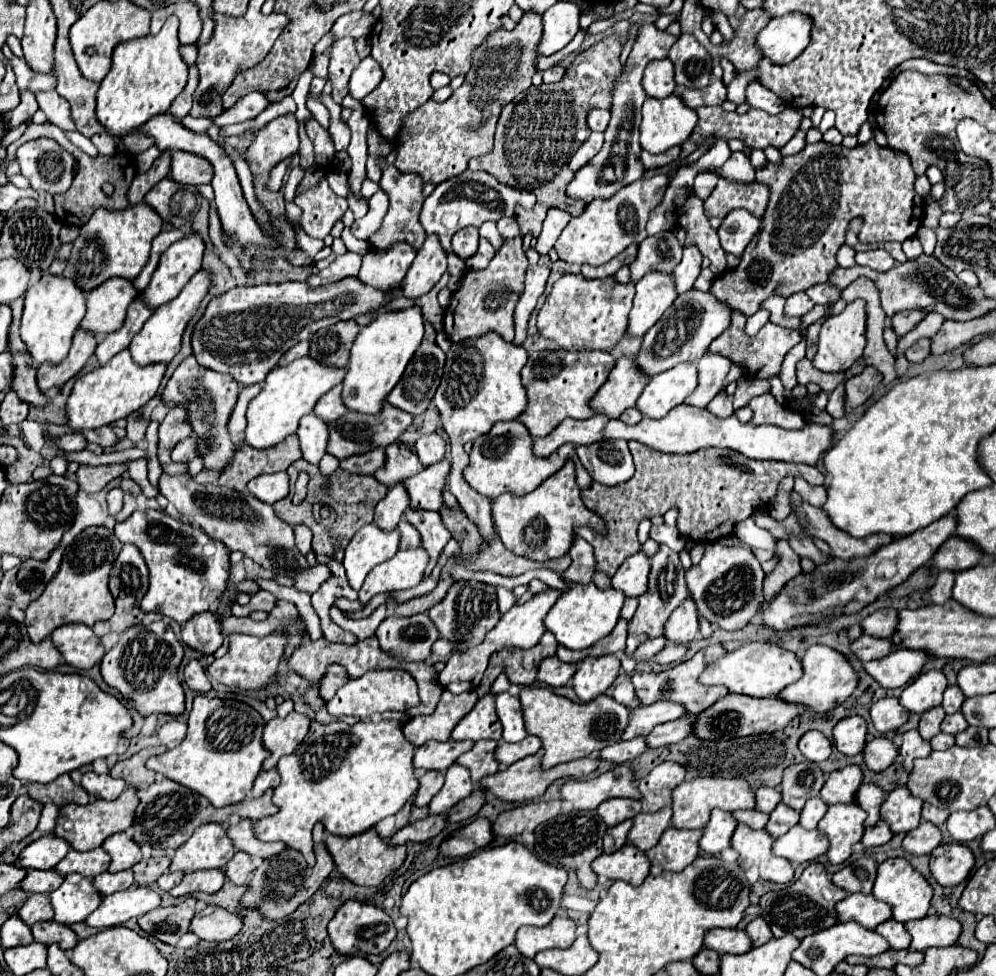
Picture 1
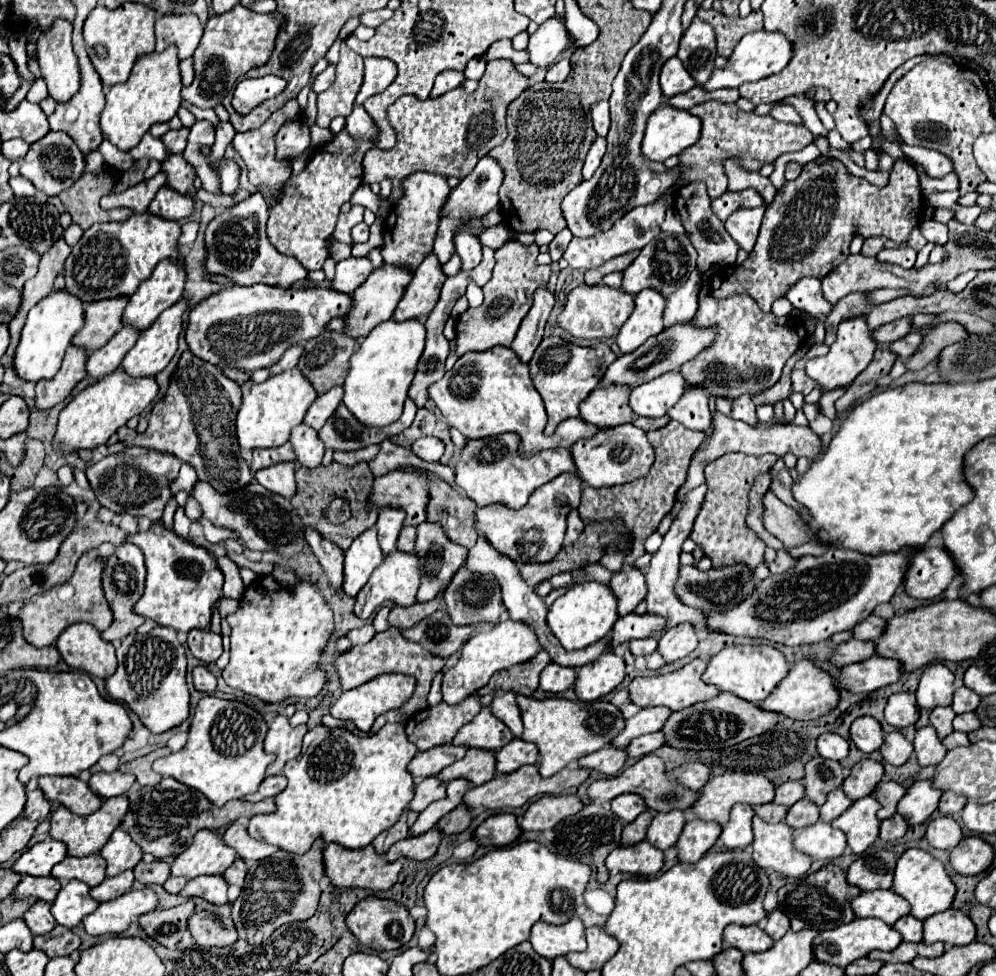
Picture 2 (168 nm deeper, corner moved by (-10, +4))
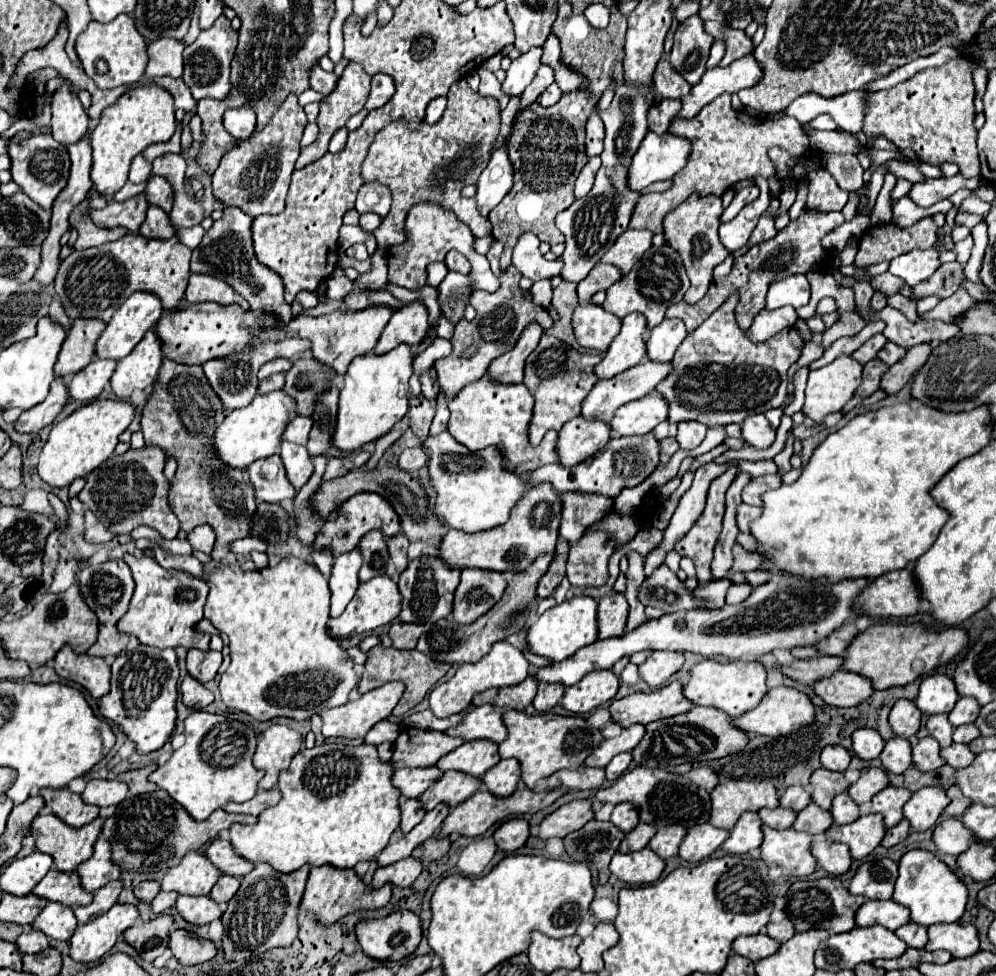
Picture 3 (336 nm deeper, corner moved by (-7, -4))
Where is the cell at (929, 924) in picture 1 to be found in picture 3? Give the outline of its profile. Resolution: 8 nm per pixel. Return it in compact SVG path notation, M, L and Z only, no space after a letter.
M947 923L929 927L927 951L945 949L953 957L971 957L979 951L979 935L971 923Z

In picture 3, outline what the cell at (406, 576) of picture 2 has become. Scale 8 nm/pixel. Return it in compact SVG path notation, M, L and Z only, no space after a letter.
M383 573L383 575L377 575L365 583L359 585L355 597L351 599L351 603L347 605L345 613L341 617L335 617L327 623L329 627L329 633L331 637L335 639L347 639L347 637L353 637L353 635L361 635L361 633L367 633L367 631L373 631L381 625L387 625L391 621L395 621L401 613L401 593L399 593L399 587L397 587L397 581L391 579L391 575Z

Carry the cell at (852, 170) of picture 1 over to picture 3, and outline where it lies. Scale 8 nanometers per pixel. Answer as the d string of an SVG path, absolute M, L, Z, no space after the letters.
M803 209L799 219L791 221L785 229L777 231L777 235L773 239L761 241L759 245L753 245L745 255L737 257L733 263L731 273L725 279L715 279L707 291L707 295L697 301L695 305L687 305L683 301L671 305L667 309L665 317L681 317L685 321L687 331L693 331L695 327L699 327L731 293L739 291L741 293L741 301L737 305L737 323L741 329L749 329L755 315L765 307L765 295L769 289L769 283L773 281L781 281L789 275L795 273L807 273L813 269L819 269L825 265L829 251L821 245L821 239L825 235L829 235L833 229L837 229L841 225L841 213L837 211L829 211L829 213L821 213L819 209L811 211L811 209Z

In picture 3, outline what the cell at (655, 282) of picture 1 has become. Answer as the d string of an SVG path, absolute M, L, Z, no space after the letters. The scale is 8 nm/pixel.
M629 313L623 319L623 327L619 335L613 339L613 343L607 349L607 355L603 361L595 367L595 373L599 379L611 379L617 373L629 369L631 365L637 365L645 359L645 337L647 337L647 325L645 315L641 313Z

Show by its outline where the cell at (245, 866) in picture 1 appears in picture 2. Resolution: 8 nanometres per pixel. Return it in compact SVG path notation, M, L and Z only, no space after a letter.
M236 859L236 861L224 871L222 877L226 879L228 885L238 885L238 887L242 887L242 885L244 885L244 877L246 877L246 863L240 861L240 859Z

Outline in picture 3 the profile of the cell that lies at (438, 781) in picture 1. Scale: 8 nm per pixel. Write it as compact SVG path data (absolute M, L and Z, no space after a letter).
M405 799L401 801L401 831L409 833L423 817L425 817L425 809L421 809L421 801L419 799Z

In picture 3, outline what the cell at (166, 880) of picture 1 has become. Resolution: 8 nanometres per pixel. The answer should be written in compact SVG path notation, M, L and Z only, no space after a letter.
M161 891L161 893L151 901L151 909L153 909L155 913L163 913L163 911L167 911L169 907L175 905L177 897L179 897L179 893L173 893L173 891L165 893L165 891Z

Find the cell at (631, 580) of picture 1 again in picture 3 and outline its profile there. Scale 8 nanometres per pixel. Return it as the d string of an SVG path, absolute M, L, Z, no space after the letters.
M609 593L601 597L597 607L599 639L623 635L627 617L629 617L629 603L625 599L625 593Z

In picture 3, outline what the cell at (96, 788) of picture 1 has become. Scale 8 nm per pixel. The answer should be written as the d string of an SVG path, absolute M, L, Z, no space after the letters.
M91 779L81 793L83 801L97 807L119 805L127 795L127 785L123 781L109 781L109 779Z

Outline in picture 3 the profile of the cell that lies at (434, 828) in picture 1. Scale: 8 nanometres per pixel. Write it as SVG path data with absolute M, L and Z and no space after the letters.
M405 857L393 865L387 865L387 867L379 867L373 875L373 887L381 887L385 885L387 881L391 881L393 885L399 885L399 887L409 887L417 875L421 873L423 869L423 863L419 863L415 857Z

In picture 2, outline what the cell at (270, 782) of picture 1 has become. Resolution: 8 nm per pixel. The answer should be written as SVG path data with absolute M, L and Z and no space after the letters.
M284 775L266 777L266 779L260 783L258 791L252 793L252 795L248 795L248 797L244 797L244 801L262 801L262 799L266 799L266 797L276 797L276 795L278 795L280 791L284 791L284 789L286 789L286 777L284 777Z

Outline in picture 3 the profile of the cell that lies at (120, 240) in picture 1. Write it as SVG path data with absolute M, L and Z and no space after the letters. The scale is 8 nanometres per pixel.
M127 233L117 241L89 247L85 251L73 251L67 259L63 259L53 285L69 319L85 317L107 323L121 303L135 291L151 291L161 297L165 309L175 309L185 295L187 279L191 275L189 259L191 251L181 245L177 237L165 241Z

